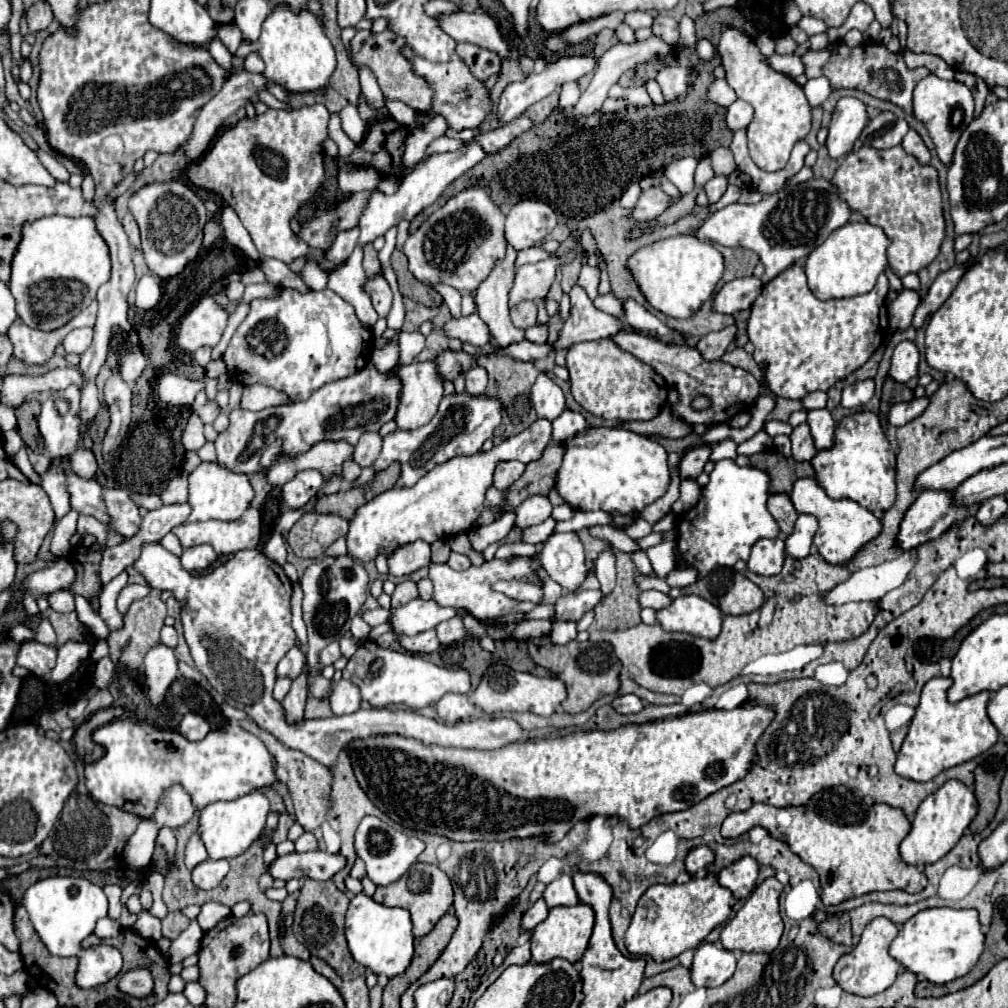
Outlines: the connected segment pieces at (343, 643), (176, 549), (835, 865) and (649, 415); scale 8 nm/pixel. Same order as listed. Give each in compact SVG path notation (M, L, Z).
M342 637L339 641L340 643L340 649L342 656L349 659L354 655L356 652L358 646L360 645L360 641L356 640L354 637Z
M166 533L164 537L162 537L162 541L160 541L168 551L172 551L174 555L182 555L182 547L180 547L180 541L176 539L176 535L174 533Z
M830 787L820 793L816 793L806 805L802 807L772 807L766 803L756 803L748 811L730 813L722 823L722 837L736 839L744 835L752 827L764 827L774 839L784 841L796 855L802 857L808 865L816 869L820 875L822 885L822 903L824 905L838 905L850 897L858 897L870 891L890 891L890 889L902 889L908 893L920 893L926 887L926 875L920 873L914 865L906 865L900 857L900 843L908 835L910 825L906 815L890 805L866 805L864 801L856 801L856 795L846 787Z
M610 339L578 343L568 349L566 367L570 371L574 399L592 415L620 421L650 421L666 405L668 385L646 363L620 351Z

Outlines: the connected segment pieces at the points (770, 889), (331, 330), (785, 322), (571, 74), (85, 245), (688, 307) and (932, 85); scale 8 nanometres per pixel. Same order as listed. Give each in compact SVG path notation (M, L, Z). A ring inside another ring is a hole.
M768 877L764 883L760 883L754 893L748 897L748 901L744 903L744 907L734 915L734 919L730 923L724 925L722 933L720 933L720 941L724 945L724 949L734 951L752 951L752 953L770 953L778 947L784 923L780 919L780 909L778 909L778 899L782 893L782 883L776 877Z
M280 287L276 297L250 301L250 313L232 335L230 345L222 359L228 367L228 375L234 381L242 385L260 383L276 391L282 391L288 395L286 405L292 405L306 401L324 383L340 379L344 375L352 375L358 369L362 369L370 361L372 349L374 349L372 331L360 323L354 307L348 301L344 301L338 293L330 291L328 287L322 291L308 289L306 293L300 293L298 289L290 287Z
M800 265L788 267L766 283L752 305L748 337L756 347L756 363L764 365L770 391L778 397L802 399L812 391L828 391L834 383L862 367L886 335L888 289L888 279L880 273L870 293L820 301L808 289L806 273Z
M562 57L558 59L556 63L550 63L546 65L546 69L536 75L536 73L530 73L524 81L520 83L510 83L504 93L500 95L500 101L498 101L498 107L496 107L496 117L500 121L500 125L508 125L512 123L516 117L520 117L532 103L544 99L548 93L552 93L560 83L564 81L572 81L572 79L580 79L582 75L590 73L594 67L594 57Z
M52 215L22 225L22 239L12 257L12 275L8 285L16 299L16 311L20 319L28 323L28 327L36 327L44 331L62 327L64 323L68 323L68 319L72 319L76 313L80 313L96 299L98 287L108 279L110 279L108 247L104 239L100 239L100 233L96 231L92 217Z
M678 235L638 249L628 257L626 269L632 273L638 289L654 309L668 317L684 319L710 299L716 283L722 277L724 261L712 243L700 241L692 235Z
M930 73L914 89L914 115L926 125L936 145L936 153L940 161L948 165L952 161L952 153L958 143L960 131L964 131L964 127L974 119L974 99L972 99L970 89L964 83L954 81L954 79L946 81Z

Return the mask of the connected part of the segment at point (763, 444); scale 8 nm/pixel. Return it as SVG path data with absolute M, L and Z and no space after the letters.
M760 431L760 433L754 435L750 441L738 445L738 453L742 453L742 455L752 455L752 453L766 451L768 447L772 447L772 437L766 435L766 431Z

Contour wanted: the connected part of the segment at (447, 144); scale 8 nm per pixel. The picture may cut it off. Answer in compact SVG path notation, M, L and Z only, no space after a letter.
M440 137L436 141L432 141L426 149L426 153L444 153L444 151L454 151L458 147L462 147L464 141L458 141L458 139L448 139L448 137Z

